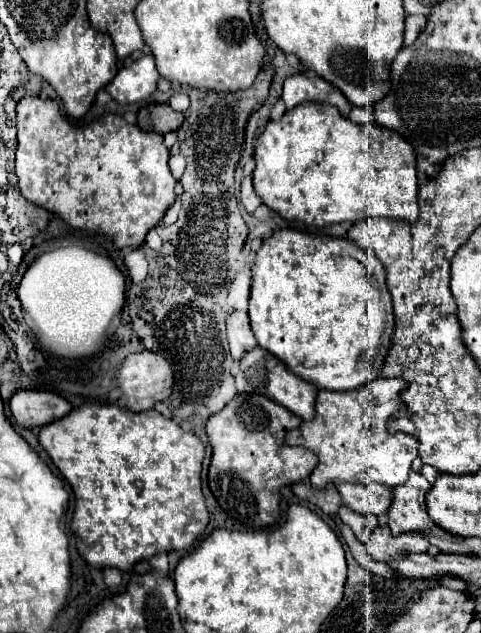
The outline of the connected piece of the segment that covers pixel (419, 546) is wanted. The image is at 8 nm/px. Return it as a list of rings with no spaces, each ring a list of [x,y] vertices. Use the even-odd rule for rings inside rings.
[[[379,526],[365,544],[371,558],[377,562],[391,562],[393,558],[401,558],[401,554],[423,554],[429,548],[429,542],[417,534],[401,534],[391,536],[387,526]]]

